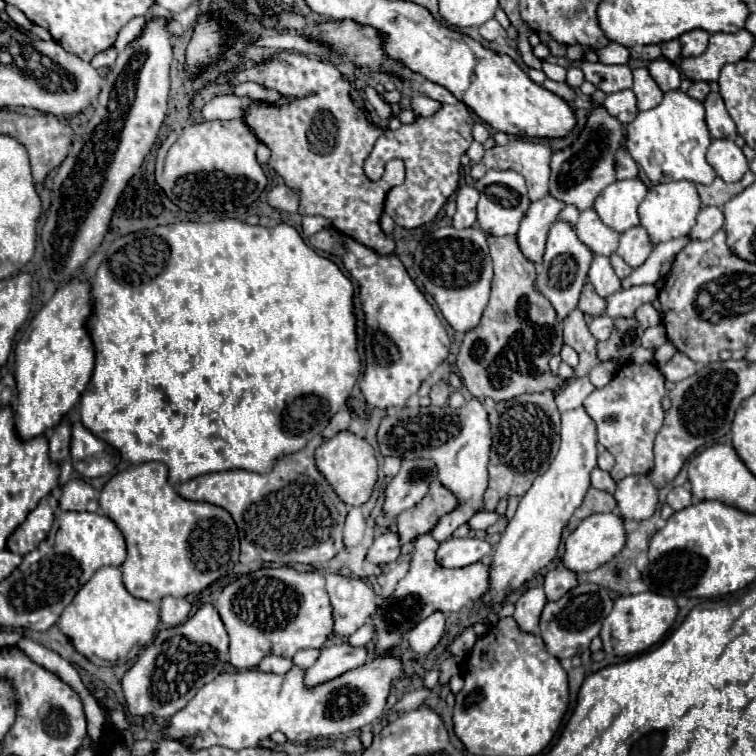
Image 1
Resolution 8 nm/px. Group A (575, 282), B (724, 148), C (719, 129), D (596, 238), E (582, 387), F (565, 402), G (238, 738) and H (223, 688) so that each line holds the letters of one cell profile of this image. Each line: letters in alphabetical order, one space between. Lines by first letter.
A
B
C
D
E F
G H

